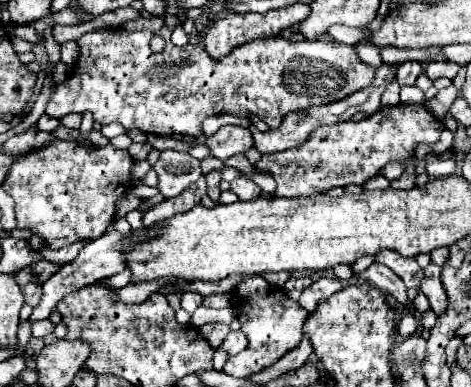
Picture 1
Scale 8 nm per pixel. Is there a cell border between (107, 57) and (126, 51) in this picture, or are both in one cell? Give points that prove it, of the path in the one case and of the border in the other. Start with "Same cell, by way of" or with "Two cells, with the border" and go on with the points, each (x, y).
Same cell, by way of (116, 53)

